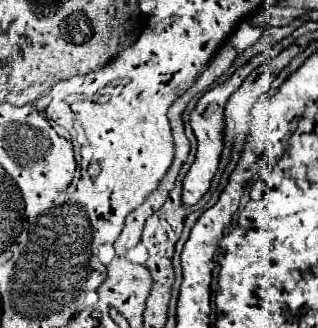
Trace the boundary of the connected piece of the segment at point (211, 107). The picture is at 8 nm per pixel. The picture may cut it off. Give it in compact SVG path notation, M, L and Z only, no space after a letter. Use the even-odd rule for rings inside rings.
M282 39L280 43L276 43L274 47L270 47L268 51L264 51L264 53L260 53L260 55L252 57L246 65L238 67L238 69L236 69L236 71L234 71L234 73L232 73L232 75L230 75L224 83L220 83L220 85L216 85L216 87L208 89L208 91L206 91L206 93L198 99L198 103L196 103L194 111L190 113L190 125L192 125L192 129L194 129L194 135L196 135L198 147L196 147L194 163L192 163L190 171L186 173L186 177L184 177L184 181L182 181L182 205L184 205L184 207L192 207L192 205L196 205L196 203L202 199L202 195L208 191L210 181L212 181L212 177L214 177L214 173L216 173L216 169L218 169L220 151L222 151L224 105L226 105L228 97L232 95L232 91L234 91L234 89L238 89L238 87L240 87L240 83L248 77L248 73L250 73L250 71L254 71L258 65L266 63L270 57L276 57L276 55L278 55L280 51L284 51L288 45L290 45L290 43L288 43L286 39Z

